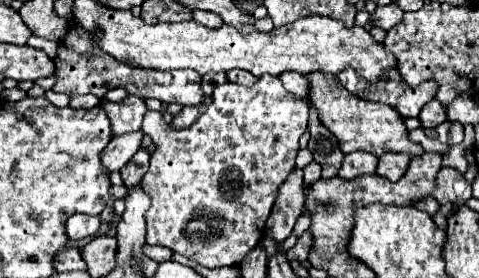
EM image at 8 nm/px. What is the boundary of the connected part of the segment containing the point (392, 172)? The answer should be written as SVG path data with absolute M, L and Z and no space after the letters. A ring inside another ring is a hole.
M394 152L382 154L382 156L378 158L376 174L382 176L382 178L386 178L386 180L396 182L396 180L406 172L408 162L410 162L410 156L406 156L406 154L394 154Z

